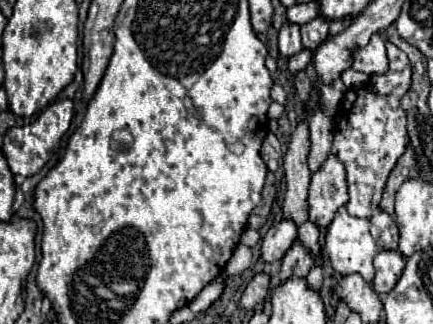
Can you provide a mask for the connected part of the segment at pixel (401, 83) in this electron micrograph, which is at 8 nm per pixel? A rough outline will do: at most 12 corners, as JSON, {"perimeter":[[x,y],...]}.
{"perimeter":[[406,53],[390,69],[350,89],[332,153],[346,167],[348,213],[370,217],[408,143],[400,97]]}

